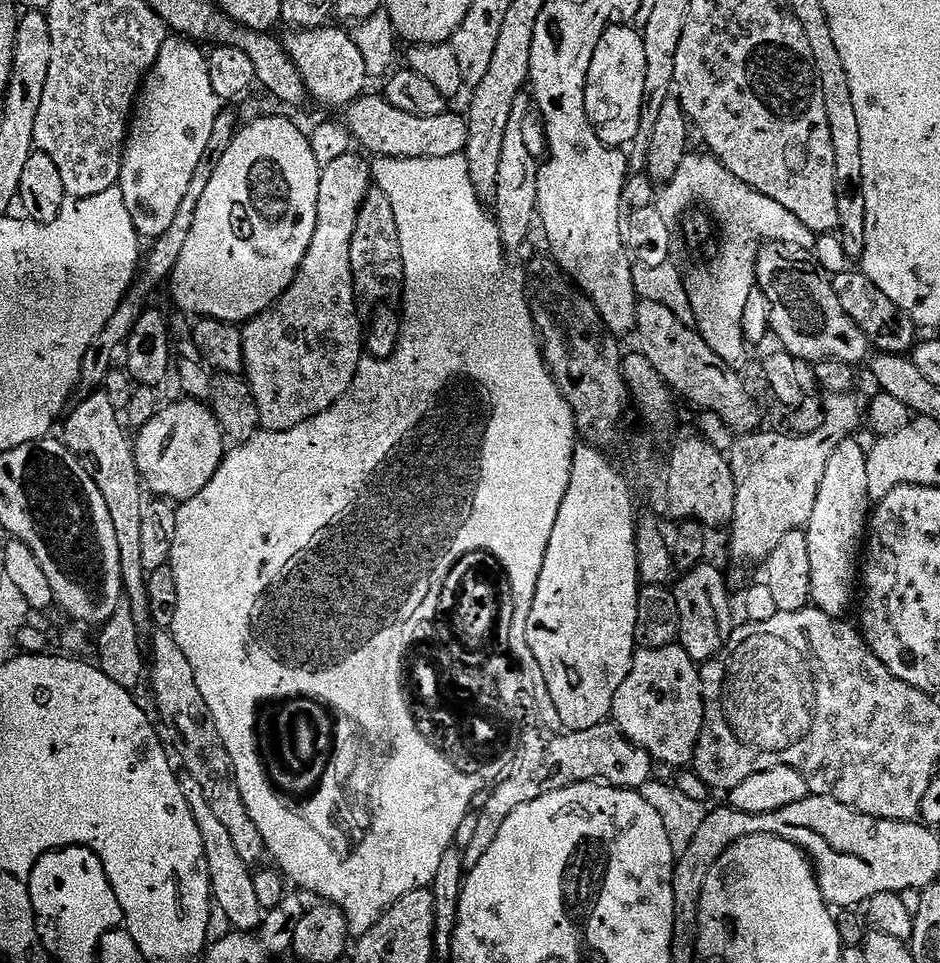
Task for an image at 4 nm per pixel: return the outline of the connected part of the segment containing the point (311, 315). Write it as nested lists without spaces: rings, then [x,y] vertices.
[[[349,154],[321,167],[320,181],[318,182],[318,222],[314,226],[314,238],[310,238],[310,250],[306,250],[306,258],[302,258],[302,266],[298,266],[298,274],[294,278],[294,282],[290,282],[290,286],[282,293],[279,300],[272,307],[266,309],[262,315],[255,316],[253,320],[249,320],[243,325],[240,334],[244,351],[243,375],[246,377],[248,390],[252,393],[252,402],[259,427],[265,432],[285,432],[318,414],[322,414],[322,410],[334,406],[334,402],[338,402],[338,398],[342,398],[342,394],[346,394],[346,390],[350,390],[362,359],[362,353],[365,351],[366,336],[362,331],[362,320],[360,324],[360,316],[356,313],[358,301],[354,290],[354,278],[350,270],[350,242],[354,238],[354,222],[358,222],[358,210],[362,210],[362,202],[373,183],[369,161],[367,159],[364,161],[365,157],[360,156]]]

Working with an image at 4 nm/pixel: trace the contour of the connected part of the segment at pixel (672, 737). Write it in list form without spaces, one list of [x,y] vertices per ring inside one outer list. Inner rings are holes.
[[[679,643],[664,649],[639,649],[632,658],[632,669],[630,674],[626,674],[626,682],[622,682],[622,686],[618,686],[618,694],[614,694],[610,720],[629,743],[635,748],[641,748],[657,765],[669,764],[672,768],[680,768],[683,764],[691,765],[704,725],[704,699],[697,661],[692,660]]]

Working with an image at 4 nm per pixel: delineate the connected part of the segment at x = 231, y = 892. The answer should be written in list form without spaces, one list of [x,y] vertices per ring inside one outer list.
[[[185,775],[180,780],[180,789],[186,798],[186,806],[190,806],[190,814],[194,816],[194,822],[198,824],[198,834],[202,834],[202,846],[208,867],[208,877],[212,883],[215,907],[221,908],[226,913],[226,918],[230,918],[235,931],[245,934],[255,933],[264,923],[266,912],[260,907],[258,894],[254,891],[250,865],[240,857],[238,850],[234,850],[234,842],[229,832],[218,823],[218,818],[214,818],[214,813],[206,803],[206,797],[202,794],[202,790],[198,790],[198,782],[194,782],[194,778]]]

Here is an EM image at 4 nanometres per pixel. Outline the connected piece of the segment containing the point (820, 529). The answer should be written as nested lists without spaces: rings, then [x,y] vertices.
[[[843,440],[830,454],[830,462],[826,462],[826,474],[822,478],[822,486],[818,490],[818,498],[814,502],[814,514],[806,525],[808,545],[810,546],[810,586],[812,587],[811,603],[826,614],[837,618],[845,615],[844,611],[852,604],[852,595],[858,592],[858,565],[862,560],[862,549],[865,547],[866,529],[870,524],[870,501],[866,486],[866,462],[868,453],[855,440]]]

